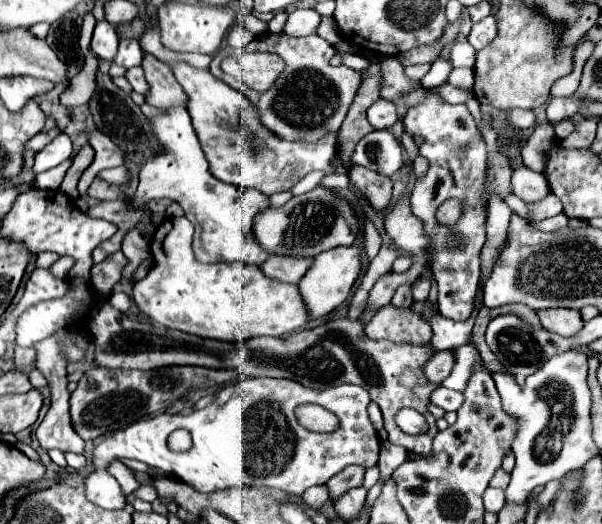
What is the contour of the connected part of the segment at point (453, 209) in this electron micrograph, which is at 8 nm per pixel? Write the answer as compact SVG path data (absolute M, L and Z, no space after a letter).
M453 199L453 201L445 201L439 209L437 209L437 219L441 225L447 225L447 227L453 227L455 221L459 219L461 215L461 201Z

